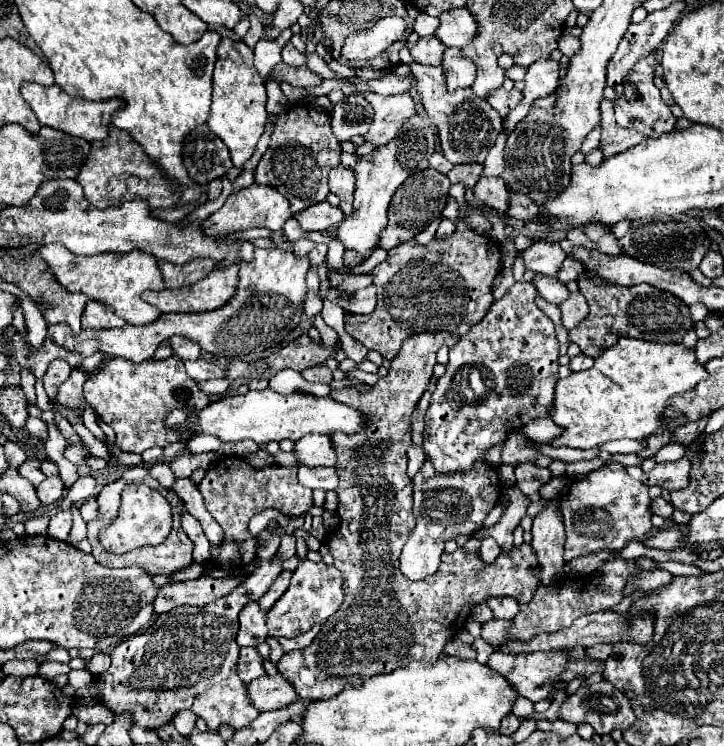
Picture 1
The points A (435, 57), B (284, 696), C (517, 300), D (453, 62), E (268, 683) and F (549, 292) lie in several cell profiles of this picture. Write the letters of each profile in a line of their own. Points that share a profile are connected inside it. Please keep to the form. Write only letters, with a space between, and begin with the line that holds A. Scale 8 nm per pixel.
A
B E
C
D
F

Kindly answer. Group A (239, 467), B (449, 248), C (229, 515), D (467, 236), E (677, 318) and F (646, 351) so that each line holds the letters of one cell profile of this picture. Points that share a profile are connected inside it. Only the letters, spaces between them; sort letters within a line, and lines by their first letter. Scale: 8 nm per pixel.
A C
B D
E
F

